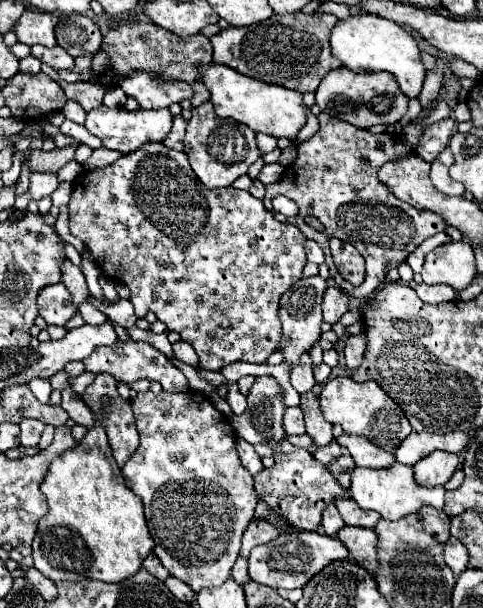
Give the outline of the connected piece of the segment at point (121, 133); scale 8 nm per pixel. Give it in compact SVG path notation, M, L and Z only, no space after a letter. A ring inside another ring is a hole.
M101 105L101 107L91 109L87 113L85 127L87 127L89 133L99 137L107 149L115 149L115 151L125 155L125 153L131 153L131 151L139 149L141 145L145 145L149 141L163 141L167 137L167 133L171 131L171 119L173 119L173 115L169 113L169 109L135 109L135 111L127 111L125 107Z

